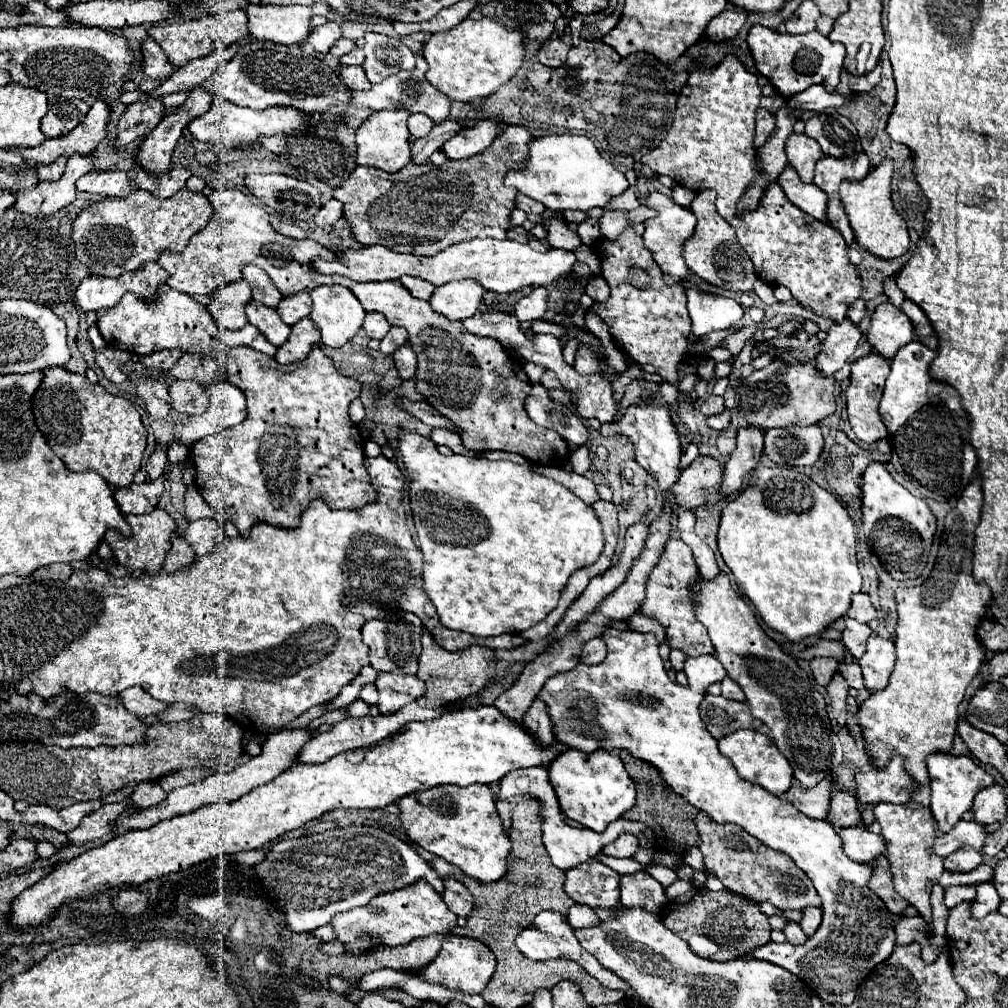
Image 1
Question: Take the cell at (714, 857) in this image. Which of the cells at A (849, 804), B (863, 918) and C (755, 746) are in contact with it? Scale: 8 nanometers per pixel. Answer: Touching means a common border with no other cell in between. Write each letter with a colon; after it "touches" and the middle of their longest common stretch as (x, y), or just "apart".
A: apart
B: touches (770, 848)
C: apart

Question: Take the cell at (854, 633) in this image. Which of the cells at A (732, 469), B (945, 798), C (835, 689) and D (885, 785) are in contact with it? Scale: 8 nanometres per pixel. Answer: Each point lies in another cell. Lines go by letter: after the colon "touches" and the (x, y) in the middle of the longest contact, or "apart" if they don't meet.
A: apart
B: apart
C: apart
D: apart

